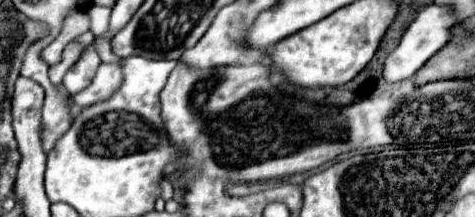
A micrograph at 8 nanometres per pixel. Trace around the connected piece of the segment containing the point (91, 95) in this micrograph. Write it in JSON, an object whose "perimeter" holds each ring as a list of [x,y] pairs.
{"perimeter":[[[101,63],[93,83],[85,91],[77,93],[73,97],[73,103],[77,103],[79,107],[91,107],[95,101],[111,97],[111,93],[115,93],[115,89],[119,89],[121,81],[123,81],[123,71],[119,69],[119,65]]]}

